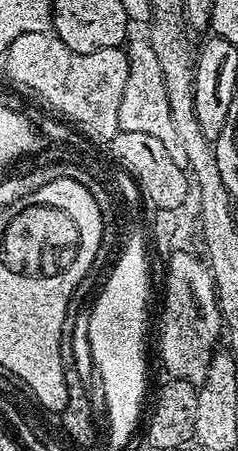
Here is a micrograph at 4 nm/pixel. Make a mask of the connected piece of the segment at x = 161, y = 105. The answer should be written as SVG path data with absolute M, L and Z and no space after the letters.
M145 36L129 38L125 46L128 59L128 83L124 83L124 95L120 99L118 127L121 131L140 131L160 139L160 144L172 155L176 167L188 170L188 154L180 143L180 135L172 123L172 110L168 107L168 91L164 89L164 75L156 59L156 51Z

